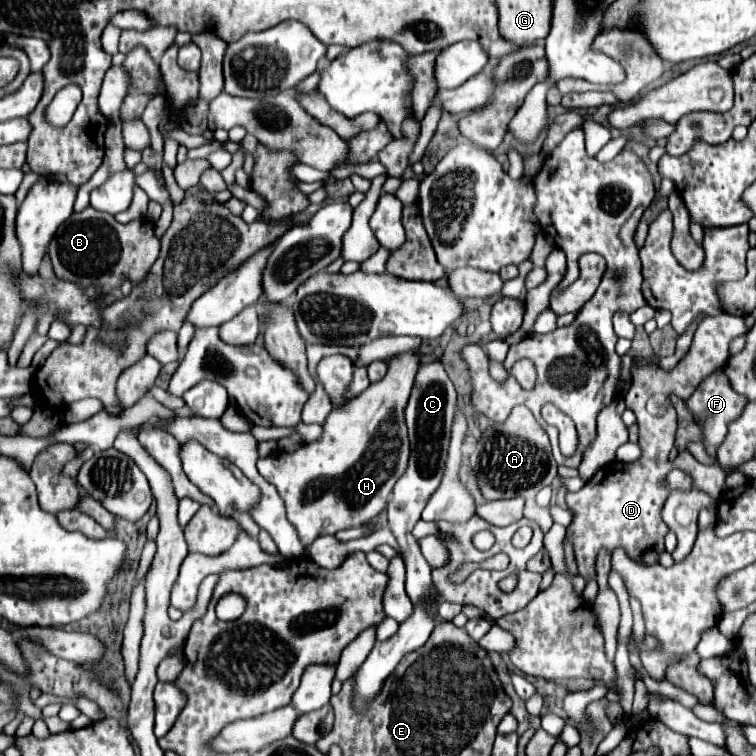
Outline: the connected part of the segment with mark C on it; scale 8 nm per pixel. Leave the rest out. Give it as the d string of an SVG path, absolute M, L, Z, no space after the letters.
M440 360L422 364L418 368L412 396L406 406L406 424L408 424L408 436L410 436L410 464L402 478L396 482L392 490L392 498L388 504L388 526L404 552L404 564L406 564L406 594L410 600L422 602L432 598L434 588L432 584L432 566L422 556L418 542L410 534L414 524L420 520L420 512L426 506L426 500L434 494L434 488L438 488L442 480L442 470L448 454L448 442L450 442L450 428L452 418L456 414L456 390L452 380L448 378L444 364Z

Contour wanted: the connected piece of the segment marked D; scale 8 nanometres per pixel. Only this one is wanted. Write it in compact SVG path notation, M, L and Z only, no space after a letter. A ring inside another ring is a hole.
M732 314L712 316L702 320L688 354L672 370L664 370L646 358L634 358L630 370L632 386L626 392L624 402L626 408L630 408L638 418L638 446L642 450L642 458L626 464L614 462L612 467L604 466L592 476L590 482L584 484L582 490L566 494L566 504L574 514L570 526L566 528L566 538L574 540L574 560L578 574L584 580L596 578L596 558L602 548L610 554L612 550L622 548L632 560L638 560L640 564L658 562L660 554L664 552L664 536L668 532L668 526L660 516L668 498L666 476L674 468L674 464L668 460L676 436L676 410L670 402L670 395L675 394L687 400L706 376L726 364L730 340L744 332L744 318Z

